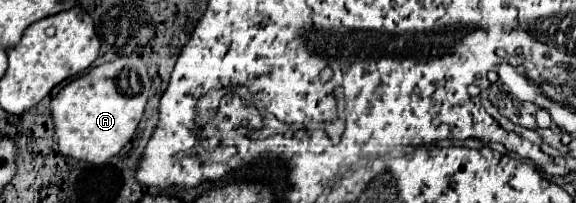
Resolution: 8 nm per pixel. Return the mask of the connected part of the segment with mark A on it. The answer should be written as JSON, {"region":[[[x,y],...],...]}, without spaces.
{"region":[[[116,59],[72,79],[50,103],[60,153],[94,165],[106,163],[134,135],[150,93],[152,83],[140,59]]]}

